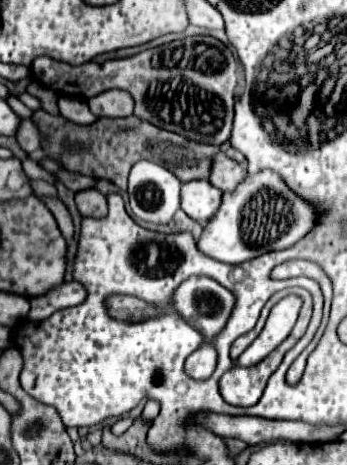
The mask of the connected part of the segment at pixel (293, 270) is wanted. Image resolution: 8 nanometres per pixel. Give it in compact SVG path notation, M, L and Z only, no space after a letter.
M290 260L290 262L284 262L280 266L274 268L272 272L274 278L292 278L292 276L308 276L308 278L314 278L320 288L324 288L324 282L328 284L326 276L324 276L324 270L320 266L316 266L314 262L308 262L308 260Z

